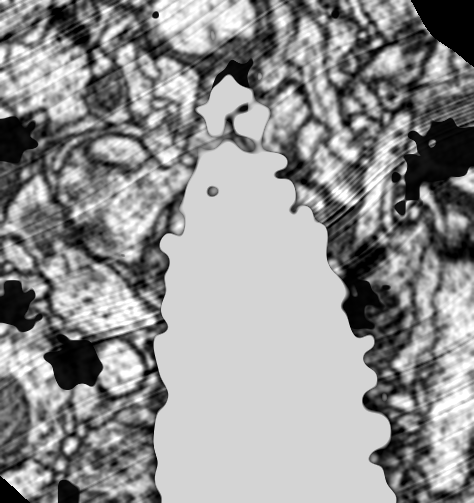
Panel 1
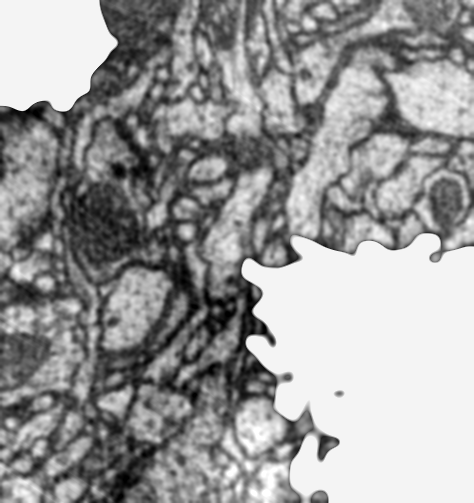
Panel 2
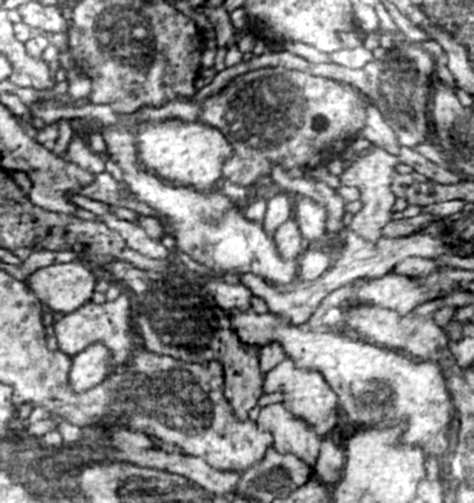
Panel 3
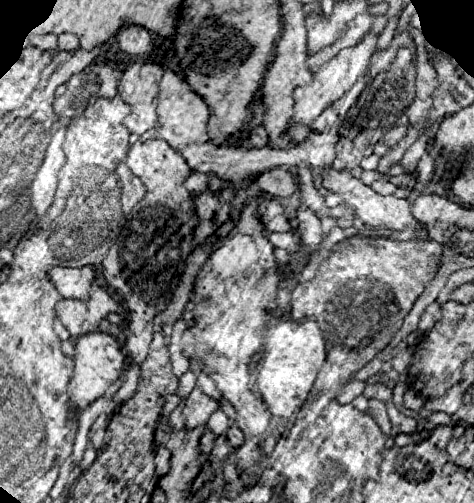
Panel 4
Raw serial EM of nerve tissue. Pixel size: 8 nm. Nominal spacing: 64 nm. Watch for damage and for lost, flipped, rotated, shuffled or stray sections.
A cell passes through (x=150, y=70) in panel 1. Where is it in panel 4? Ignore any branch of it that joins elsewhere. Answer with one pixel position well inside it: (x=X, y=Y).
(x=135, y=40)

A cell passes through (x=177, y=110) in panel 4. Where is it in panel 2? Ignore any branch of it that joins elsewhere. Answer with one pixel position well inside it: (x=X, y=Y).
(x=384, y=149)

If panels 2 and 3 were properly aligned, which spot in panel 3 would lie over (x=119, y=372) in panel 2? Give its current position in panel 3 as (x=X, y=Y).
(x=109, y=150)

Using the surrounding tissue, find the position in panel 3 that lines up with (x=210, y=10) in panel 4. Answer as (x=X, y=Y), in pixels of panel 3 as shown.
(x=402, y=429)

